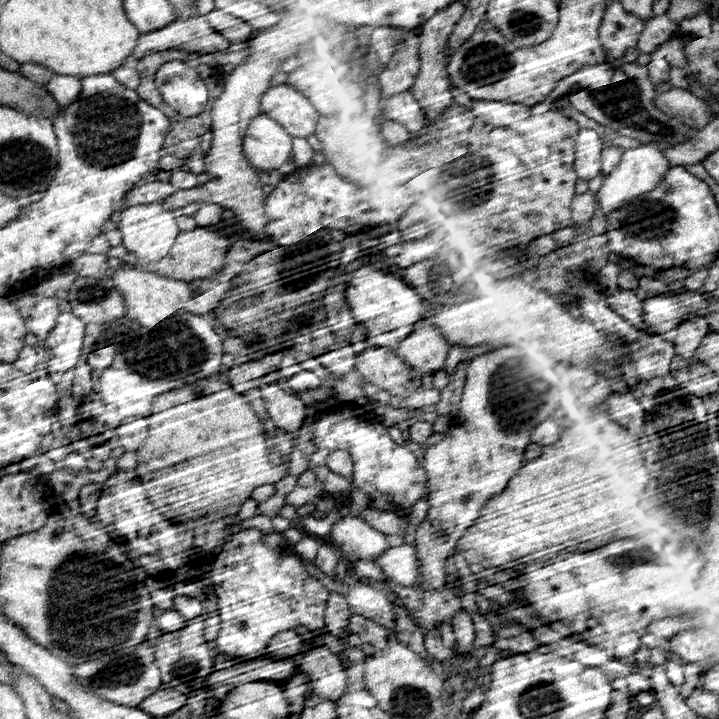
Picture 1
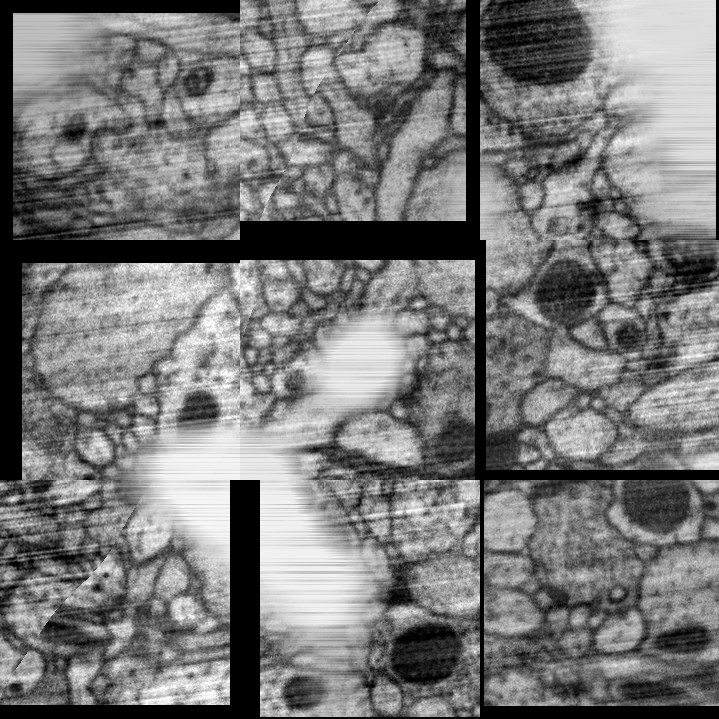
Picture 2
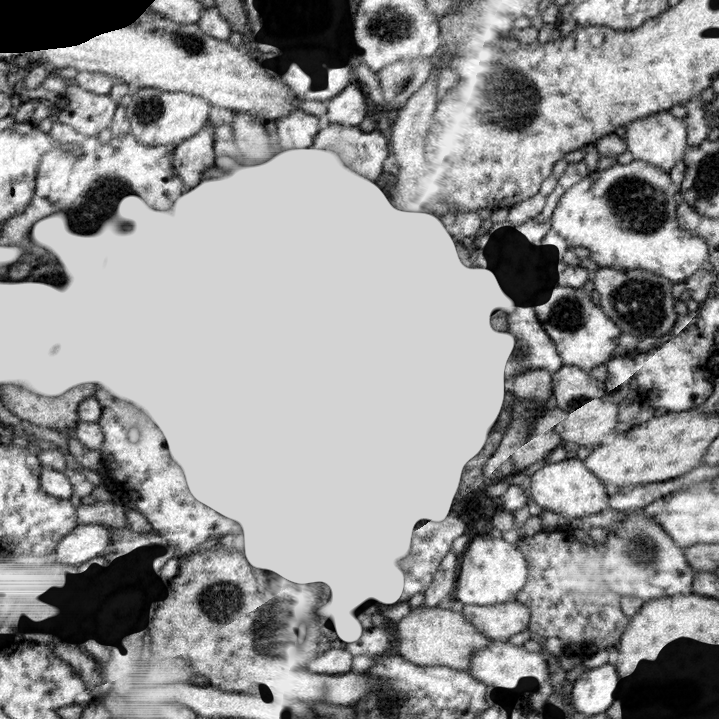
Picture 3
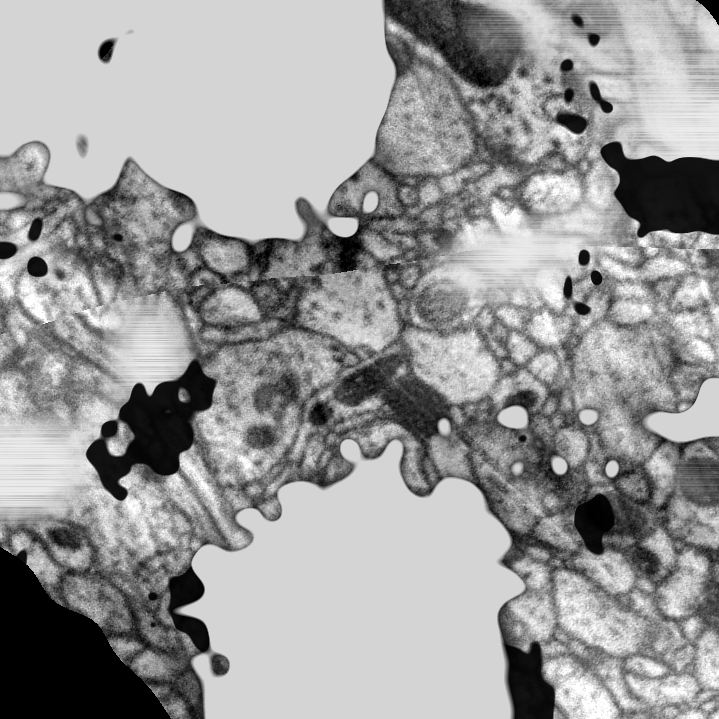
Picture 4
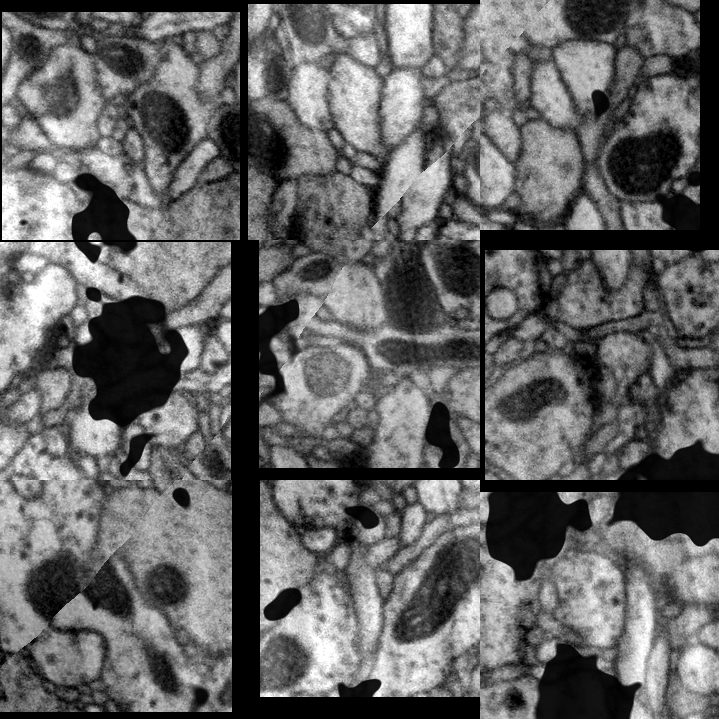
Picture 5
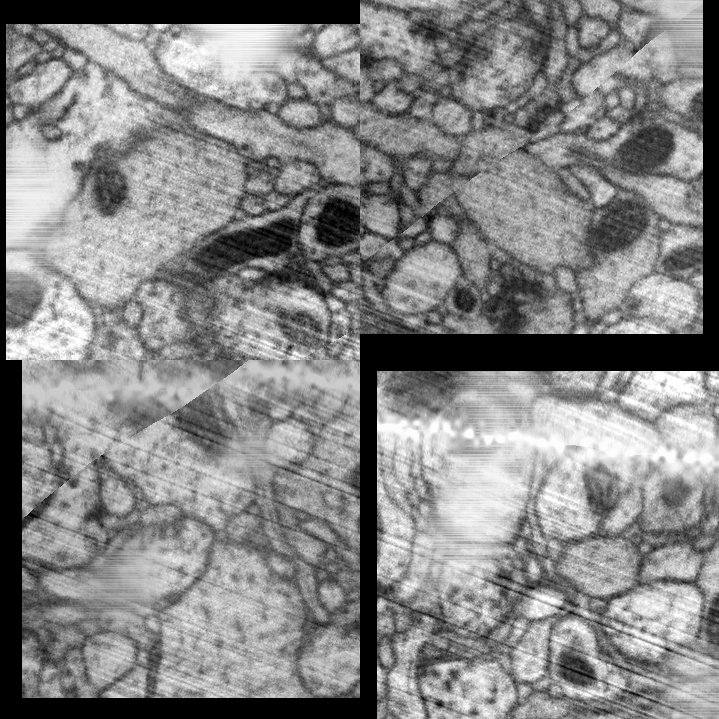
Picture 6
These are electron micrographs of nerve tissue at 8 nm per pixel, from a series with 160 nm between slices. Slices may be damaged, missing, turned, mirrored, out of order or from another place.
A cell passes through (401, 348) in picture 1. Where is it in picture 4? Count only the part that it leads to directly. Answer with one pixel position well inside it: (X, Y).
(449, 295)

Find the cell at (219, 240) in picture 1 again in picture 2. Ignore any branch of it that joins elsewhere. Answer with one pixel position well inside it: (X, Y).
(539, 406)

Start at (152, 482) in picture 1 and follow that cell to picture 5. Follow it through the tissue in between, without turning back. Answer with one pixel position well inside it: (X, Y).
(213, 231)

